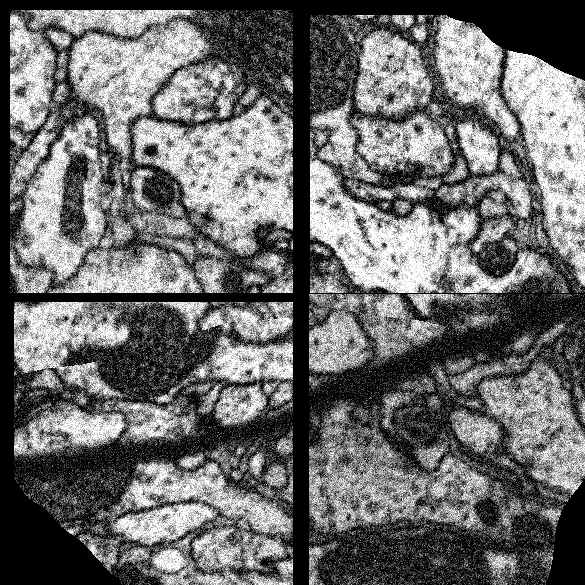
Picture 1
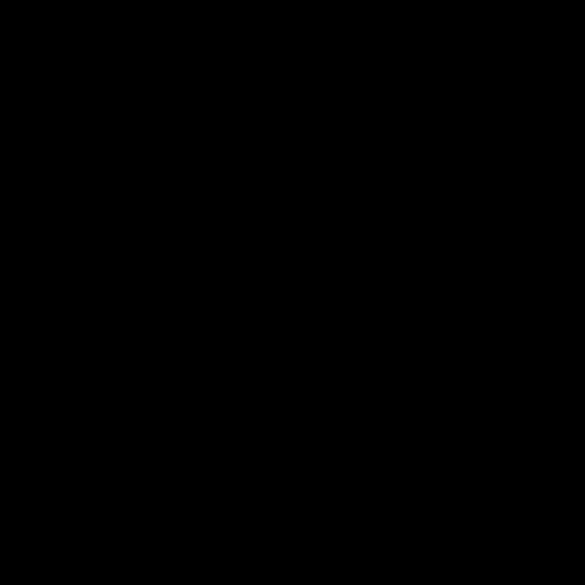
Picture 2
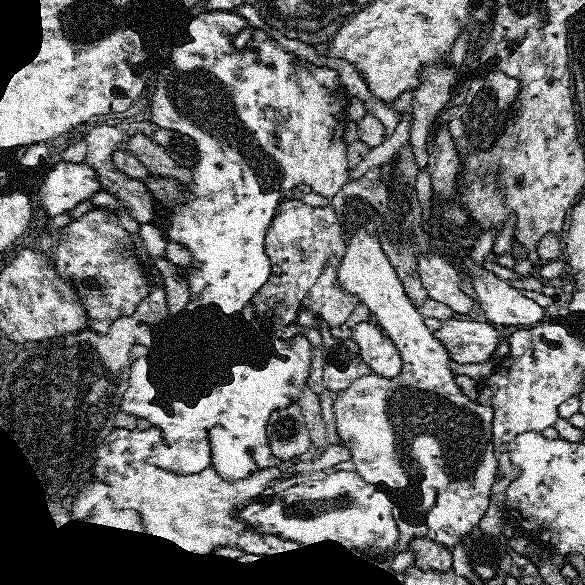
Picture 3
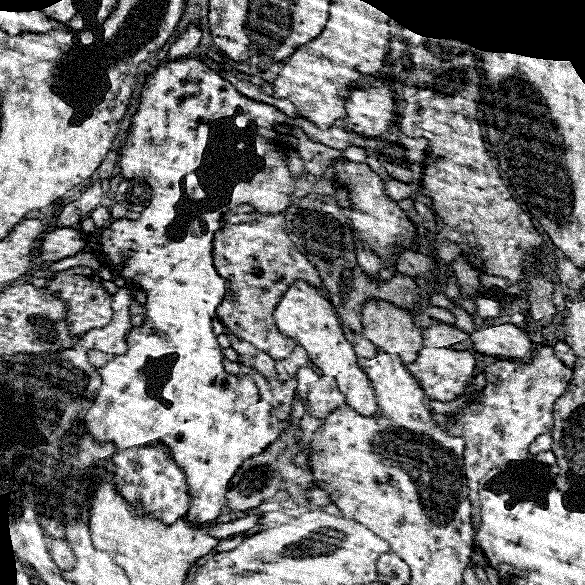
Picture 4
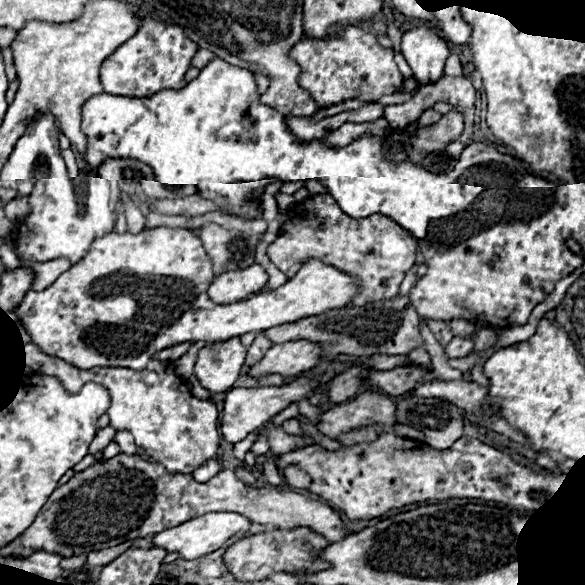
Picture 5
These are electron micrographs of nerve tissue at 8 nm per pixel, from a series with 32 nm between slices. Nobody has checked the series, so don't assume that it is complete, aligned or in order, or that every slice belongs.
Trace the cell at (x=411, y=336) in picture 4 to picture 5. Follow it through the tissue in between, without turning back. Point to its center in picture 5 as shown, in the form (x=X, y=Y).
(x=289, y=359)

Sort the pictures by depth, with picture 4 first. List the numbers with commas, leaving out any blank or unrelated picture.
4, 1, 3, 5

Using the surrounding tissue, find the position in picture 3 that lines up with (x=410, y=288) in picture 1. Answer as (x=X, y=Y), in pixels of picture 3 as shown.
(x=252, y=221)

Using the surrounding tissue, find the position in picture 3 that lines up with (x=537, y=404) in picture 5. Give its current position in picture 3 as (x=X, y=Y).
(x=423, y=35)

